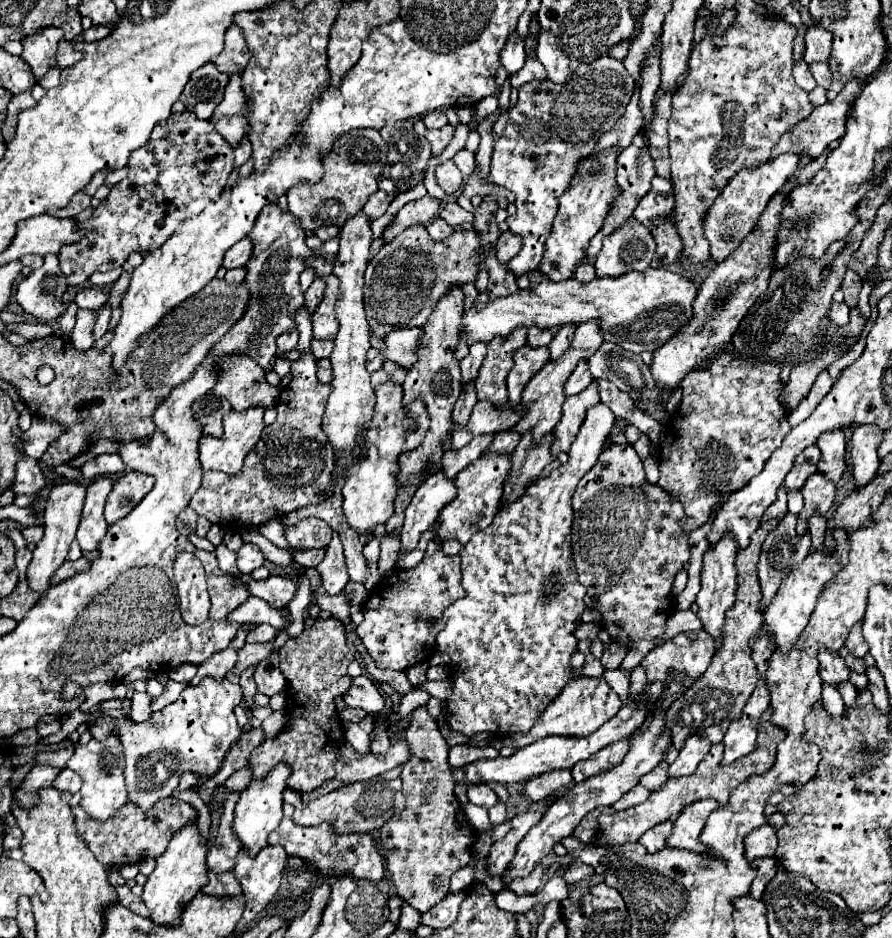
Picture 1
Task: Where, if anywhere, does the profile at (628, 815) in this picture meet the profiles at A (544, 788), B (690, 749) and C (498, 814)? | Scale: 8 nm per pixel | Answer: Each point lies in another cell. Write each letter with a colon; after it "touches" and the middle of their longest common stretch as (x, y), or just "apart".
A: apart
B: touches (695, 768)
C: apart

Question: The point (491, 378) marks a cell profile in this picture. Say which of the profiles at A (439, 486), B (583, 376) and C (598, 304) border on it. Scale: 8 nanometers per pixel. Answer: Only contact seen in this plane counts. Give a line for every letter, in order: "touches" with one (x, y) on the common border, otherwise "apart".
A: apart
B: apart
C: touches (508, 333)

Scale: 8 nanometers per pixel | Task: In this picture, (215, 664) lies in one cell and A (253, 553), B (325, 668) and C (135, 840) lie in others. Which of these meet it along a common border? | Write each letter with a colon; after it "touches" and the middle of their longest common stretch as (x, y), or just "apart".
A: apart
B: apart
C: apart

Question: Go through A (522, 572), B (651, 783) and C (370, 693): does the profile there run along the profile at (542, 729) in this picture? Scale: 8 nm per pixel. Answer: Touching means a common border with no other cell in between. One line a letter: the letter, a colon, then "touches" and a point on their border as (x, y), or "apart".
A: touches (536, 716)
B: apart
C: apart

